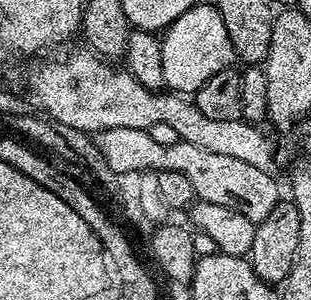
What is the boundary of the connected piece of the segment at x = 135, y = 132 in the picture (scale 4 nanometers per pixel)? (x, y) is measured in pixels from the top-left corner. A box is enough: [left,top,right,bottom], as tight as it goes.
[95,128,283,222]

